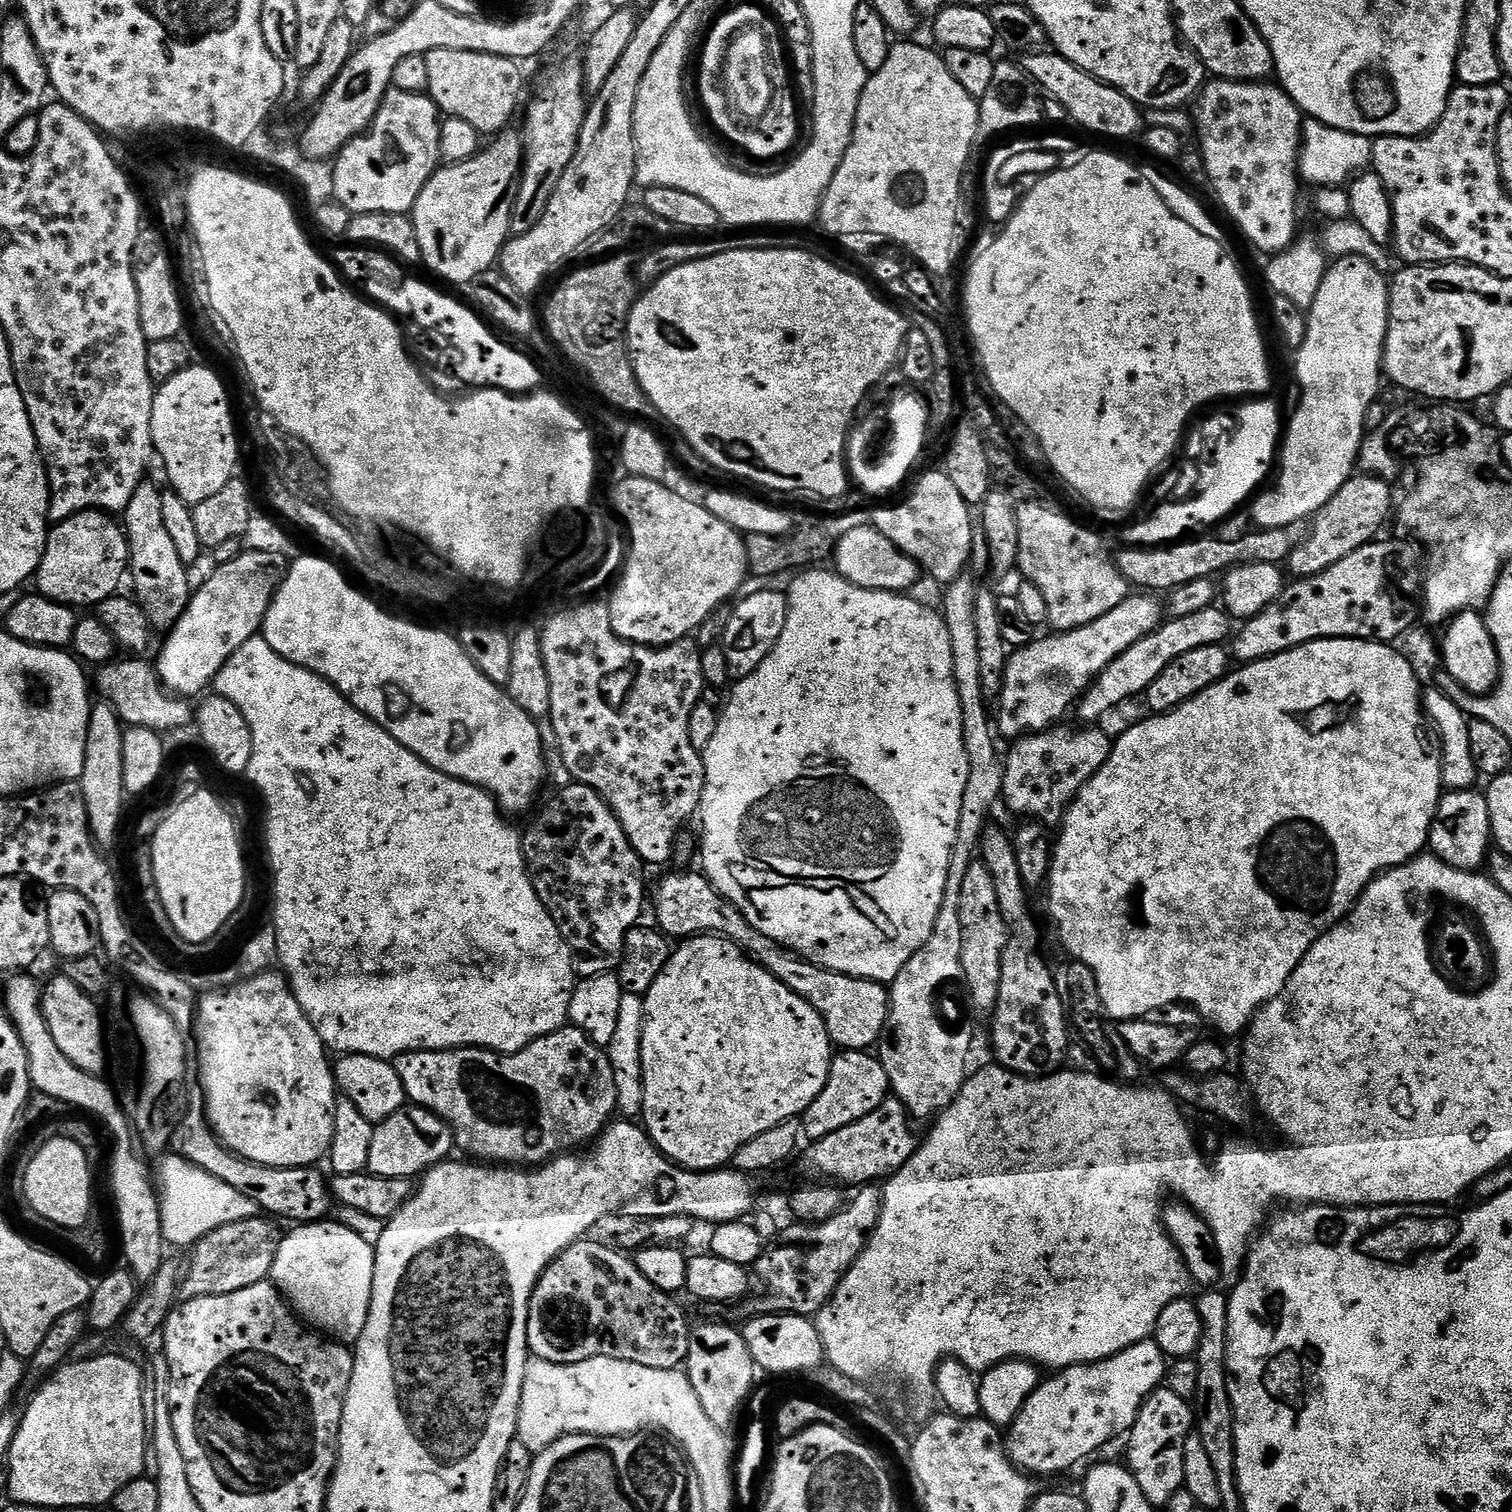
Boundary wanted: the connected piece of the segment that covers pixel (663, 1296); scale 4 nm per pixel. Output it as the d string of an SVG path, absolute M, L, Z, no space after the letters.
M585 1238L572 1244L566 1251L557 1256L543 1275L540 1276L536 1289L532 1292L530 1300L530 1310L528 1311L528 1350L529 1353L537 1360L545 1360L546 1362L554 1362L555 1364L577 1364L578 1362L586 1362L590 1358L598 1358L605 1356L606 1358L618 1358L626 1362L638 1362L638 1366L650 1366L654 1370L670 1370L671 1368L679 1369L681 1365L688 1359L688 1347L690 1346L690 1334L692 1328L688 1324L688 1316L684 1313L684 1308L679 1304L675 1295L660 1292L658 1286L654 1286L642 1275L642 1270L638 1270L635 1259L628 1260L623 1251L617 1250L615 1247L607 1248L604 1244L599 1244L593 1238Z

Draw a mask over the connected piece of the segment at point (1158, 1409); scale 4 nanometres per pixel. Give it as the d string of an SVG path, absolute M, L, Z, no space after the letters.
M1166 1386L1155 1388L1150 1395L1144 1399L1144 1405L1138 1410L1136 1421L1131 1432L1127 1433L1128 1460L1127 1467L1132 1476L1142 1489L1142 1494L1152 1503L1153 1509L1163 1509L1178 1494L1178 1490L1184 1486L1184 1451L1186 1450L1186 1438L1194 1430L1194 1408L1189 1401L1178 1398L1174 1390Z

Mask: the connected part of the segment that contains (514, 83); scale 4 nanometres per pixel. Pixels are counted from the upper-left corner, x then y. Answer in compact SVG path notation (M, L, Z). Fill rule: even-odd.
M432 48L426 53L426 67L430 73L427 95L445 117L462 118L462 122L470 122L481 134L499 134L511 125L508 123L520 104L520 91L524 88L524 76L517 61L470 50Z

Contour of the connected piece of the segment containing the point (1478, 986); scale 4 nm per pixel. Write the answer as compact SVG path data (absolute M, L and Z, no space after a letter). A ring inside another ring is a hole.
M1428 896L1428 924L1424 924L1424 948L1428 948L1428 968L1436 972L1436 980L1448 988L1448 992L1456 992L1456 996L1464 996L1464 1000L1476 1000L1476 996L1484 996L1484 992L1492 992L1492 984L1496 984L1496 976L1500 976L1500 956L1491 952L1489 947L1492 933L1487 932L1476 917L1473 907L1458 906L1447 902L1448 896Z

